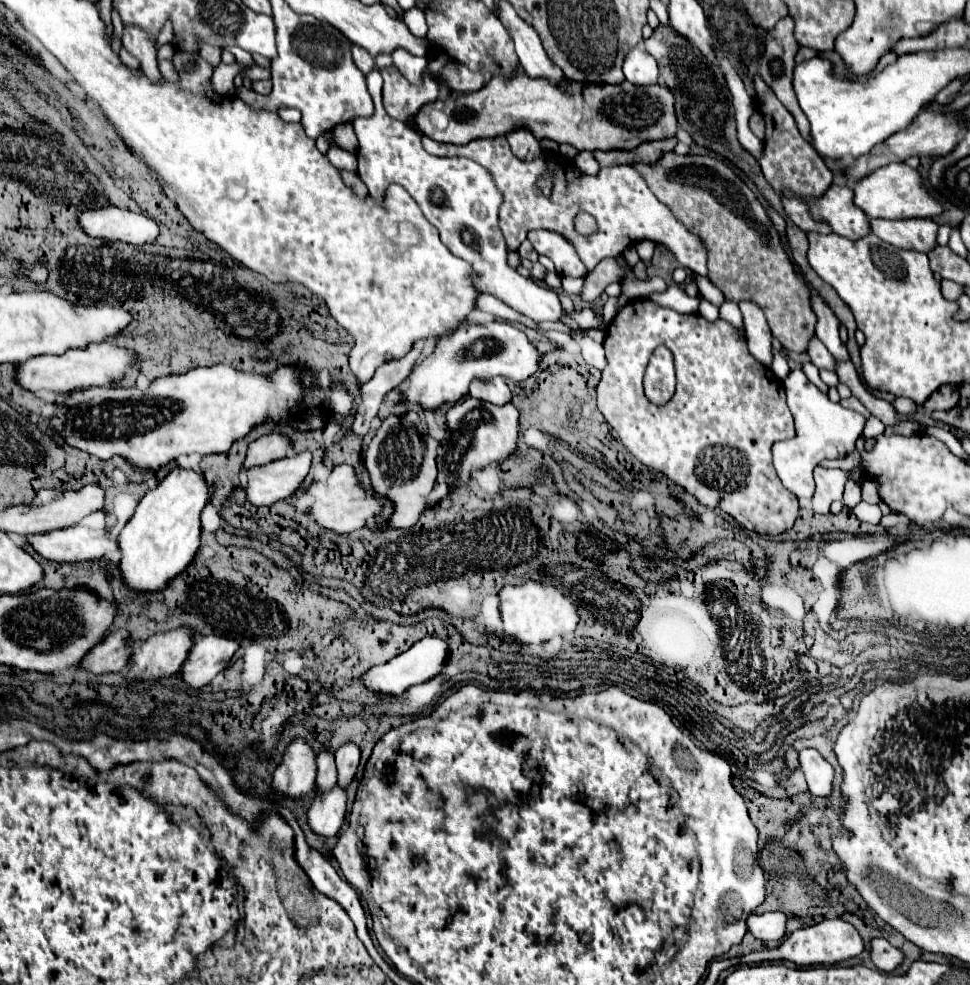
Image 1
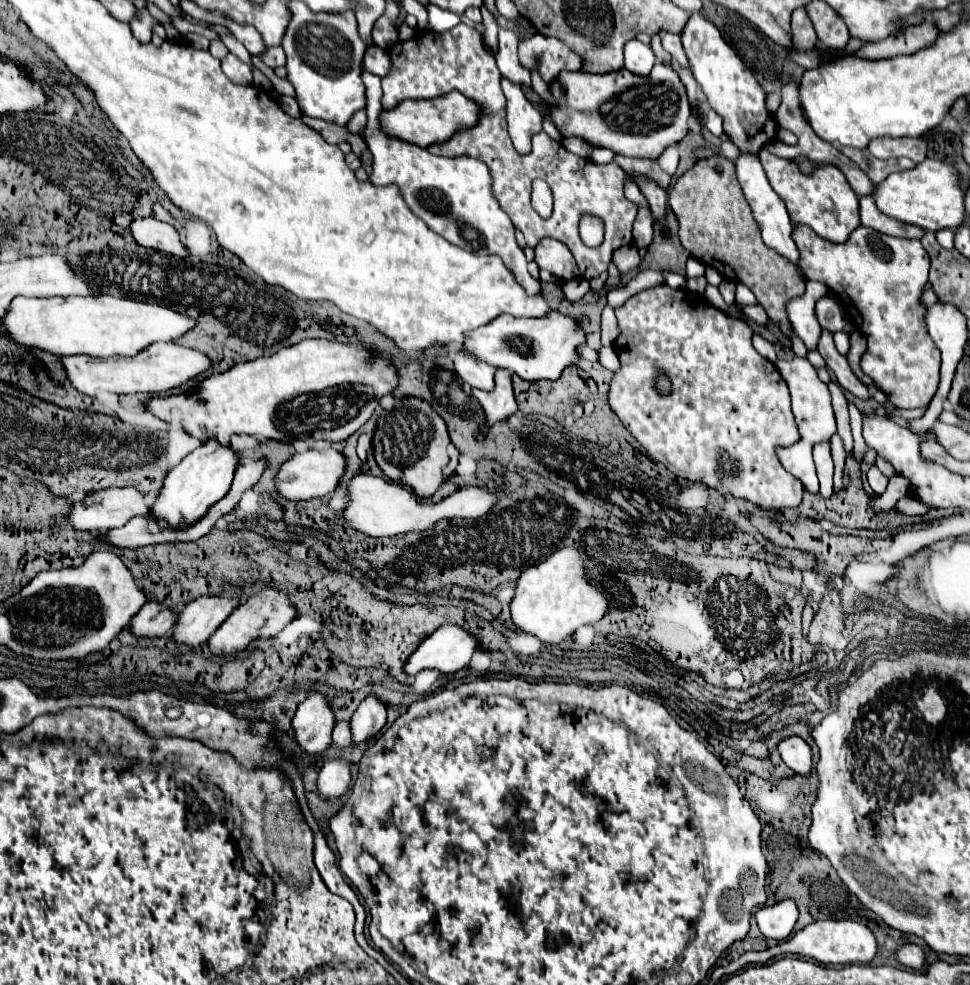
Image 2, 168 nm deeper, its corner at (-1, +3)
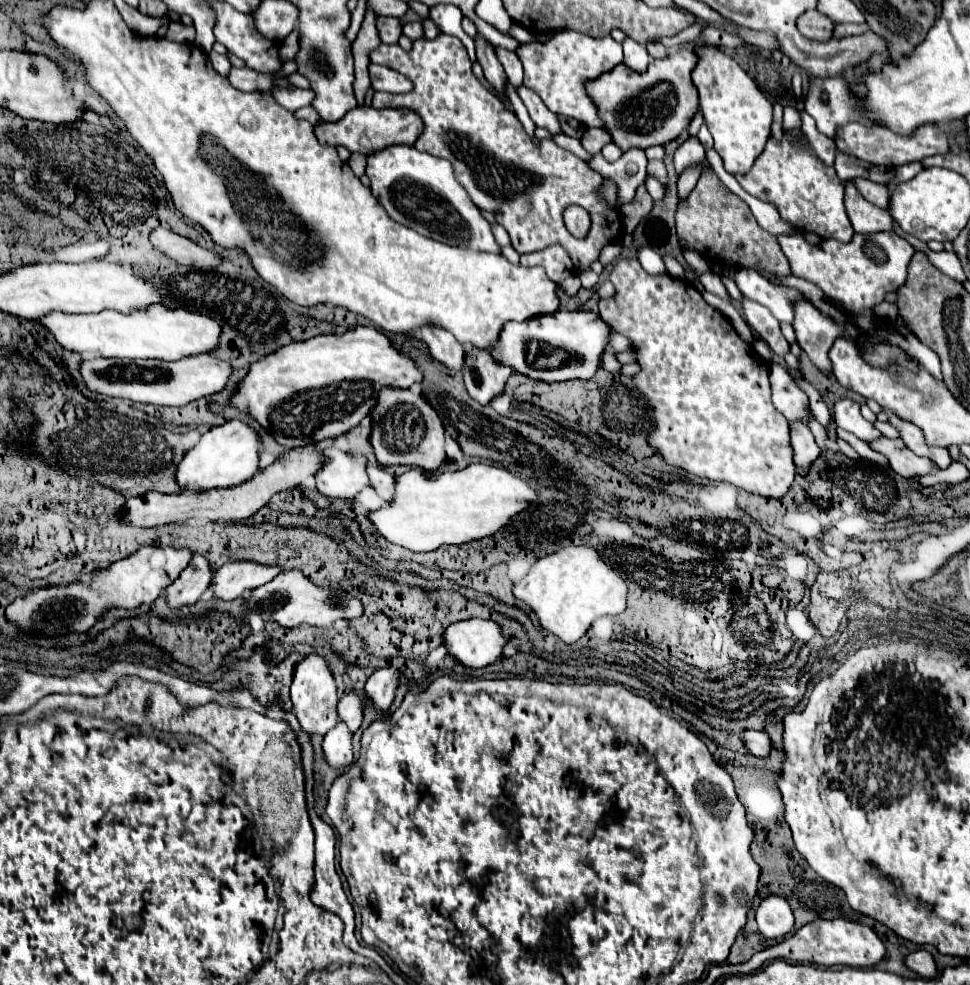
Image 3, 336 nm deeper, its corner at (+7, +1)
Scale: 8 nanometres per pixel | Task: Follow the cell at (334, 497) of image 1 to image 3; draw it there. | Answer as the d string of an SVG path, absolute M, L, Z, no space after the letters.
M474 463L462 471L442 475L430 475L414 467L396 479L390 505L370 511L368 521L394 545L410 551L434 551L446 543L466 543L498 533L530 501L534 501L534 491L504 467Z

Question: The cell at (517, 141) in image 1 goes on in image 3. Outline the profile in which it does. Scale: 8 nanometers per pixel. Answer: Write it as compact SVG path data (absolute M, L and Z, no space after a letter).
M478 35L478 41L476 41L476 55L478 55L478 61L480 61L482 69L484 69L486 81L496 89L498 99L502 101L502 105L508 111L512 111L512 103L510 103L510 99L506 95L506 81L508 81L508 77L504 73L504 67L496 59L492 45L488 41L484 41L484 37L480 37L480 35Z

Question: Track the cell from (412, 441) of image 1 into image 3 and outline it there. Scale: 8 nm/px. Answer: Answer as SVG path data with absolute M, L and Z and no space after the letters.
M382 389L376 407L372 409L372 435L370 443L382 467L408 465L434 473L444 463L444 425L436 411L410 389Z

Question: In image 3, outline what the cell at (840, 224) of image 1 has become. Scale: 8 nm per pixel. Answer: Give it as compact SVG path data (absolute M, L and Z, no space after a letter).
M798 129L784 133L780 145L774 139L770 139L764 151L756 157L752 171L736 179L750 195L766 203L772 203L778 209L780 217L794 229L814 233L820 237L834 237L838 241L848 243L854 235L854 229L844 209L844 183L836 177L834 167L824 165L810 151L796 149L792 145L792 141L798 135Z

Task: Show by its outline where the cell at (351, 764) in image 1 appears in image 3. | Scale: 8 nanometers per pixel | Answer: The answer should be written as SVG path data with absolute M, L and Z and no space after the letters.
M394 667L376 669L364 685L364 697L372 703L372 707L380 715L384 715L390 709L398 683L400 683L400 673Z

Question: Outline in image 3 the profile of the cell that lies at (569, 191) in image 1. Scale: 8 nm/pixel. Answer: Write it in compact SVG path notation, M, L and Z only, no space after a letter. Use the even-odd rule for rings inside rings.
M438 35L436 39L416 39L412 43L410 51L404 51L400 45L380 45L376 51L370 53L372 63L386 65L408 79L412 79L414 89L408 93L382 93L376 91L372 97L372 107L381 109L384 107L408 107L414 109L422 121L424 121L424 133L416 141L418 151L426 151L434 157L442 157L450 161L456 169L456 177L460 177L462 185L468 189L468 195L472 201L482 209L492 215L496 215L498 223L508 231L512 245L518 253L532 253L532 251L542 251L554 243L562 245L576 271L586 271L590 265L598 259L600 251L604 245L618 243L620 241L620 213L614 209L610 203L602 201L600 197L600 187L602 187L602 177L600 173L592 171L580 157L574 153L560 149L552 139L542 139L534 143L528 133L524 131L522 123L514 113L504 109L500 101L496 101L496 95L492 95L472 73L472 63L466 53L466 47L458 37L450 35ZM570 203L582 205L586 211L592 215L592 227L586 239L576 239L570 235L570 231L564 227L562 221L562 211Z

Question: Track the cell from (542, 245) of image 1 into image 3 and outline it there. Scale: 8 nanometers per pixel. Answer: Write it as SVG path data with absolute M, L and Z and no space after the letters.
M552 245L548 249L536 251L536 253L524 253L524 255L520 255L520 265L522 267L536 267L536 265L544 267L548 279L552 279L554 283L574 275L572 261L560 245Z

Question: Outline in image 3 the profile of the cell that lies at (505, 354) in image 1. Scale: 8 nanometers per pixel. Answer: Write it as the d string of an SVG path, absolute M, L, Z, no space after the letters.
M554 311L520 323L504 323L490 353L500 365L508 365L530 379L546 383L590 379L598 371L598 357L608 345L608 333L610 327L590 311Z

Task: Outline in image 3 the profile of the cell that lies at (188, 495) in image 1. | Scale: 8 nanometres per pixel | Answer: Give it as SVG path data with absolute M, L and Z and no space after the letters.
M226 421L220 427L206 431L200 441L184 455L176 467L176 483L180 489L188 485L188 491L210 491L210 489L228 489L248 481L258 469L258 435L242 421Z

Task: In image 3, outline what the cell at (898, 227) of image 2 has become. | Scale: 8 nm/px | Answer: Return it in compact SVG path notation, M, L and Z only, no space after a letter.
M846 183L846 213L852 221L856 233L880 233L880 231L894 231L894 221L890 213L878 205L872 205L852 185Z

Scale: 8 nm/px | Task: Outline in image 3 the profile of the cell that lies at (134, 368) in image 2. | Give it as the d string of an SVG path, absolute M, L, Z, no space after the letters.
M208 353L188 355L178 361L160 361L160 359L144 359L144 361L124 361L124 359L94 359L80 363L80 375L86 387L92 393L102 393L108 397L120 397L134 403L152 403L152 405L186 405L200 397L208 397L218 393L228 377L230 365L220 361Z

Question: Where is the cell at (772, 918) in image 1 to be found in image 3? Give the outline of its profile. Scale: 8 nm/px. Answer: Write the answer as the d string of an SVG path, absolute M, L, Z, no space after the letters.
M770 895L756 909L756 923L766 939L782 939L794 927L794 915L784 897Z

